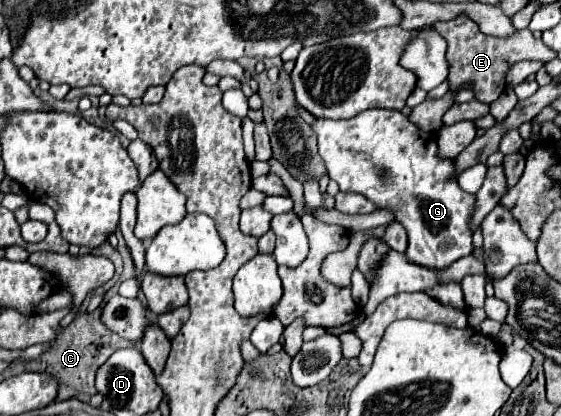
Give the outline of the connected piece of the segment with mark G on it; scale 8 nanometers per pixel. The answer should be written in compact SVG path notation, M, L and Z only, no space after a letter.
M387 108L363 110L347 120L313 118L311 128L317 134L319 154L327 164L329 178L333 178L341 190L359 192L379 210L393 212L395 220L407 228L409 246L405 254L407 258L411 258L411 262L419 262L431 268L445 268L473 252L473 232L469 224L475 210L475 194L461 190L461 186L457 184L455 160L439 156L435 132L425 132L417 124L413 124L401 110Z

